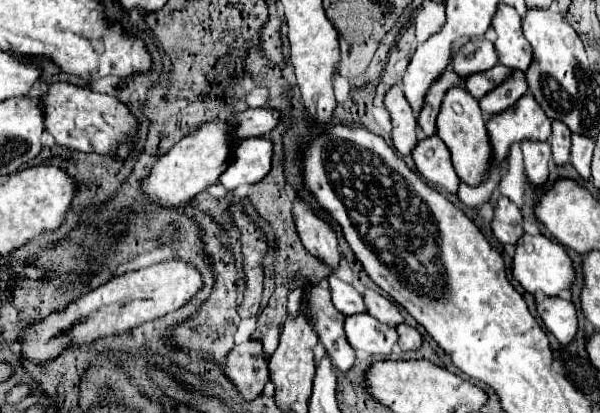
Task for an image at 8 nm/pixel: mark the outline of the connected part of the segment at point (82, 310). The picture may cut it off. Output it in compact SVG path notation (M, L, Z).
M184 259L164 261L112 277L108 283L70 303L66 311L54 313L32 329L26 329L22 333L24 355L30 357L34 363L50 361L72 343L92 343L94 339L112 337L156 317L164 317L166 313L172 313L186 305L202 289L202 283L204 281L200 271Z

